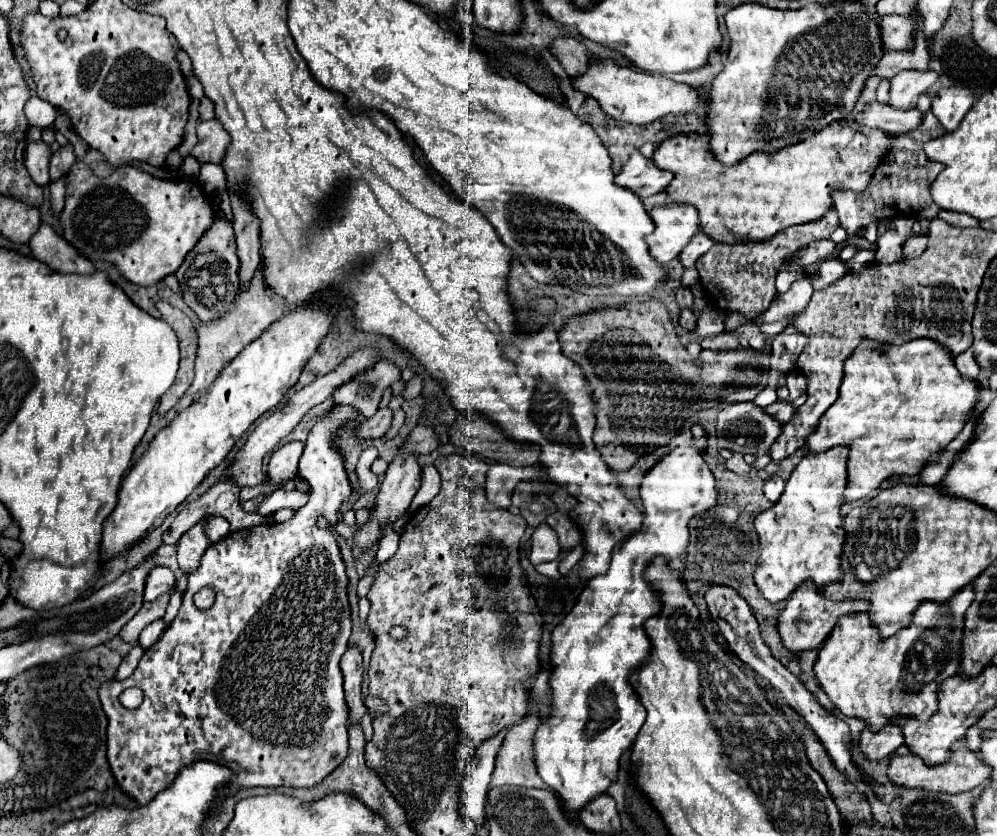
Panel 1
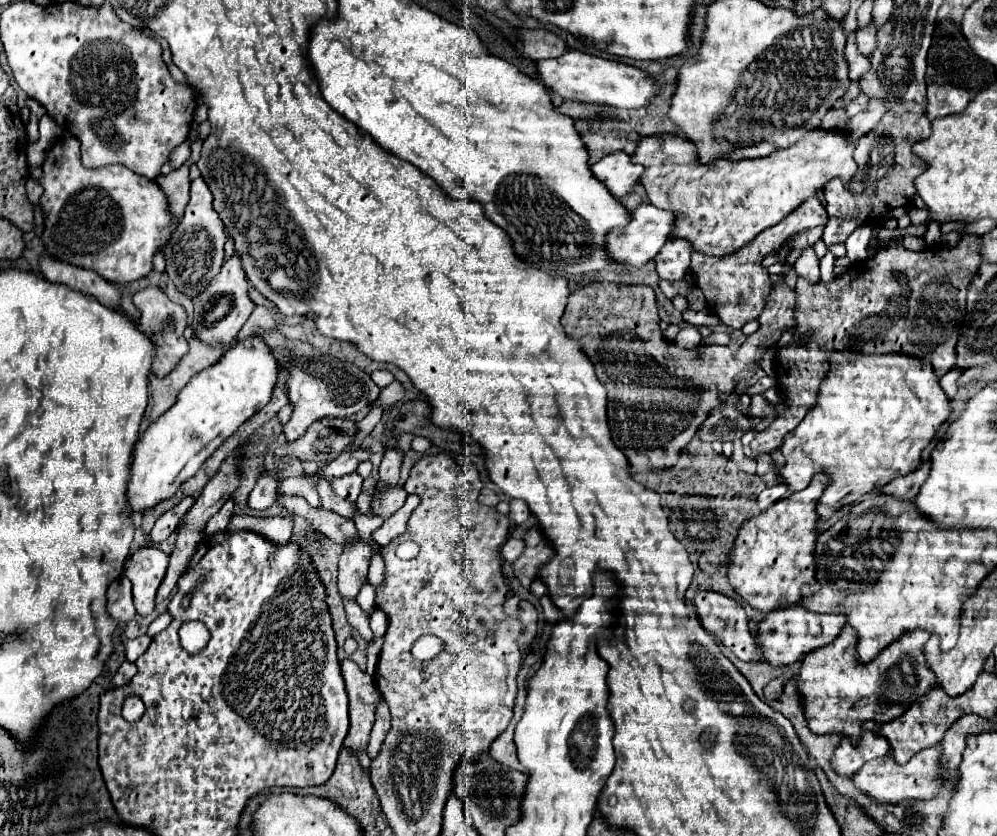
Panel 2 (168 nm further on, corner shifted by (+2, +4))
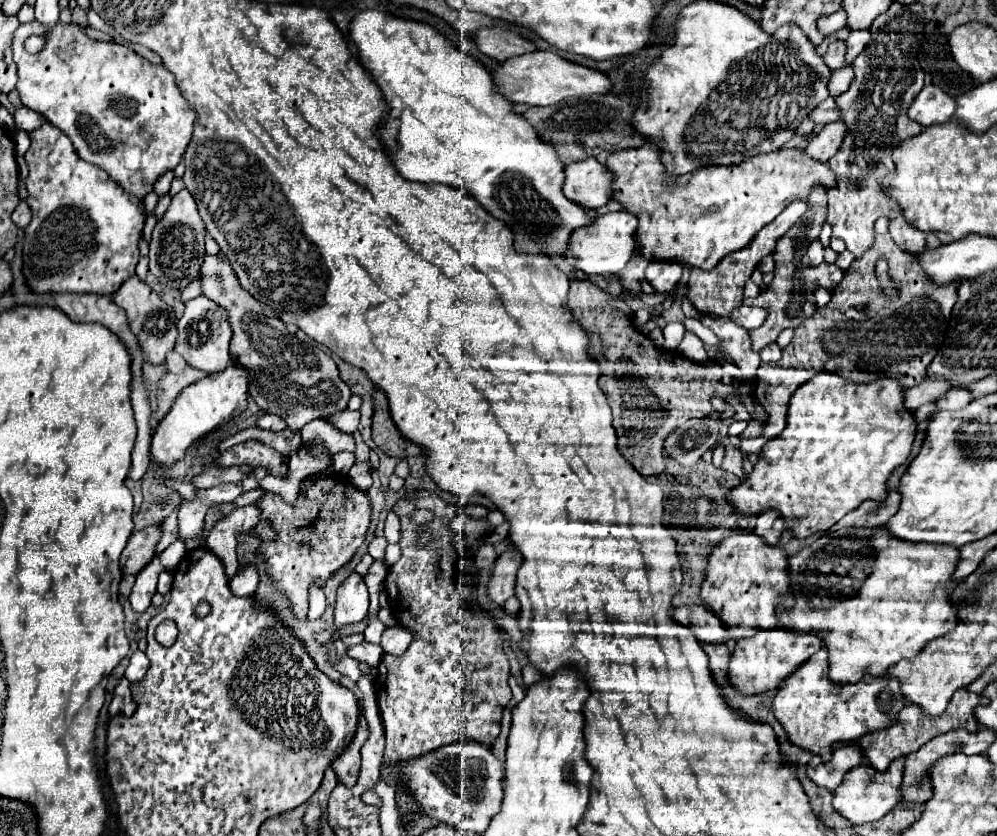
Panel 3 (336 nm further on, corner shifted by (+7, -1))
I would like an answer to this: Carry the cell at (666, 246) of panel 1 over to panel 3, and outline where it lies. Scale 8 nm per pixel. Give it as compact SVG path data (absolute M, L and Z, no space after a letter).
M616 211L596 217L584 227L578 227L570 233L568 249L564 259L570 267L586 273L586 275L616 275L632 257L636 249L634 229L638 227L638 219L628 211Z

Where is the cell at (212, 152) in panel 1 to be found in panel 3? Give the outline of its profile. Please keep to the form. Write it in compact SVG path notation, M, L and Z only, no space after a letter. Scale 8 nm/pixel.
M170 171L170 173L164 173L164 175L162 175L162 177L156 181L156 185L154 185L154 193L156 193L158 197L166 195L166 193L168 193L168 189L170 189L170 183L172 183L172 179L174 179L172 171Z

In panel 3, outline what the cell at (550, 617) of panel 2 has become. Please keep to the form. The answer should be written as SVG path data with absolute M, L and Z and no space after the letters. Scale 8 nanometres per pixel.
M529 662L522 668L522 676L526 687L530 687L541 679L539 672Z

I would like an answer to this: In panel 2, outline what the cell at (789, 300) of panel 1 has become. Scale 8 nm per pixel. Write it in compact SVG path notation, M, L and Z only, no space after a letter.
M813 248L803 250L803 254L795 260L793 270L807 282L819 282L819 258L815 250Z

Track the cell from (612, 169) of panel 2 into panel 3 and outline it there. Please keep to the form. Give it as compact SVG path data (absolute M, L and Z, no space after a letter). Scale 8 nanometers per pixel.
M586 157L582 161L570 163L564 167L564 195L566 199L586 207L596 209L606 205L612 199L610 193L610 175L604 173L604 165L594 157Z

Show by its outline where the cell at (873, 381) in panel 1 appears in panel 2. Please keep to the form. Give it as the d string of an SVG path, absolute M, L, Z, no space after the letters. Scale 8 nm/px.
M833 352L831 358L829 358L829 364L831 364L831 368L829 368L829 372L827 372L827 376L825 376L825 380L823 380L823 384L821 384L821 388L819 388L817 404L807 412L807 416L801 420L801 424L799 424L793 432L787 434L787 440L785 440L783 446L781 446L781 452L783 452L783 456L785 456L785 466L779 470L779 476L783 478L783 482L785 482L791 490L797 492L797 490L803 490L803 488L811 482L813 474L817 474L817 472L827 472L827 474L833 478L833 482L831 482L831 486L827 488L827 492L823 494L821 502L823 502L823 504L839 504L839 506L845 506L845 504L857 504L857 502L861 502L861 498L863 498L867 492L871 492L873 488L881 488L881 486L889 484L891 480L895 480L897 476L905 476L905 474L917 470L917 468L921 466L921 452L923 452L925 446L935 438L937 430L941 428L943 422L947 422L947 418L949 418L949 414L951 414L951 400L947 398L945 390L941 388L939 376L935 374L933 366L931 366L927 360L917 358L917 356L911 356L911 354L901 354L901 352L899 352L899 354L897 354L897 352L893 352L893 354Z

